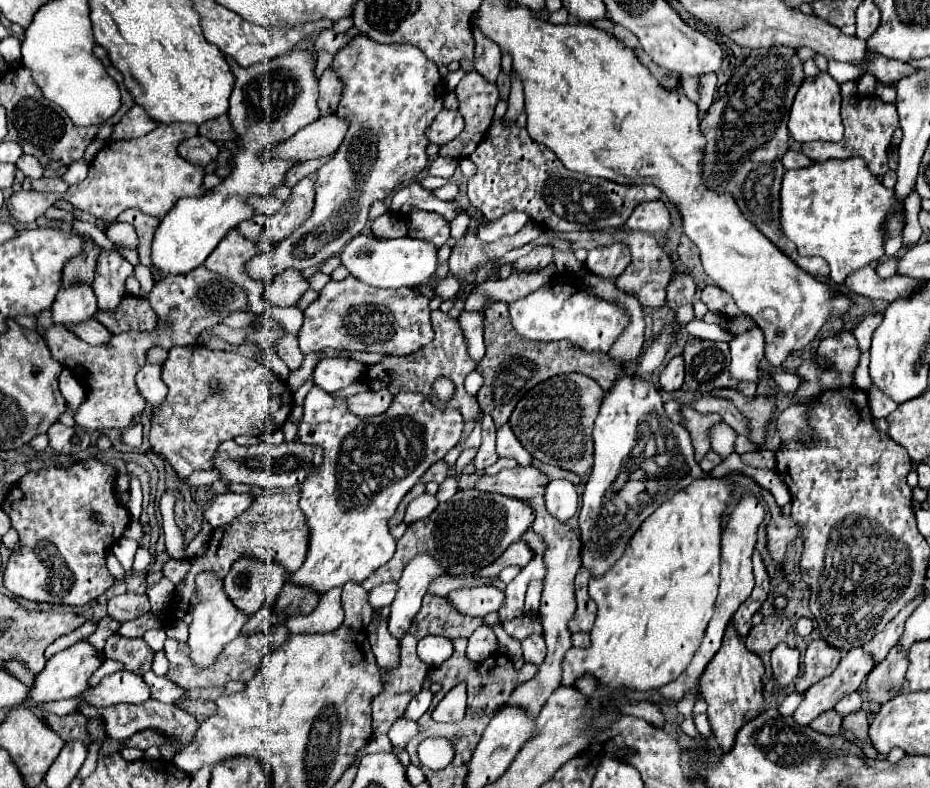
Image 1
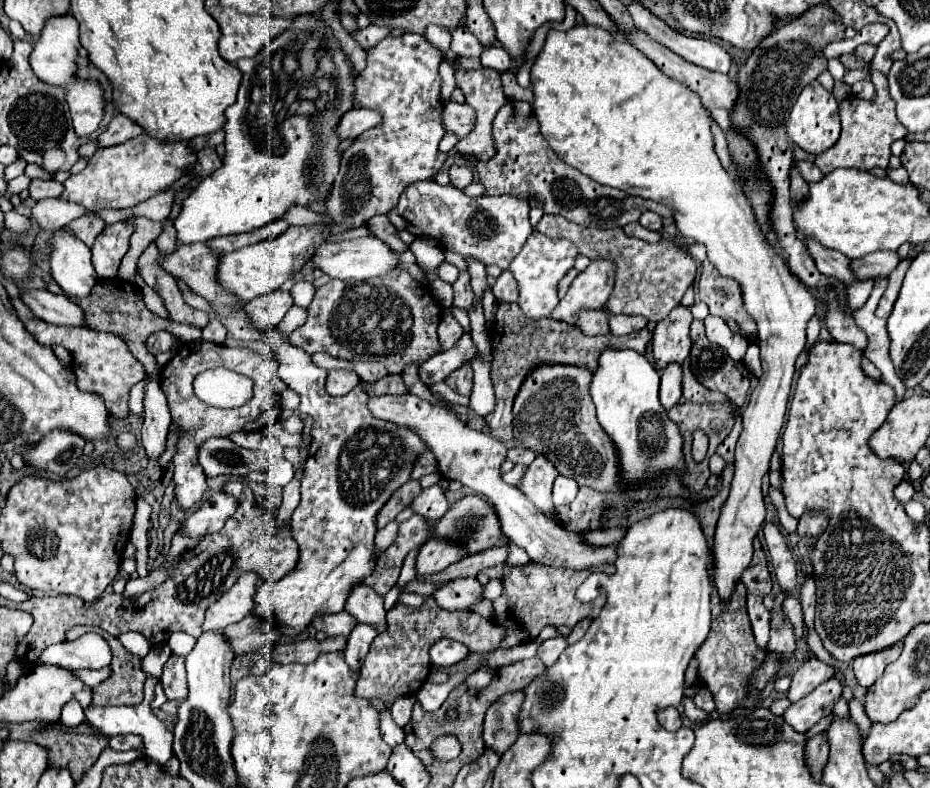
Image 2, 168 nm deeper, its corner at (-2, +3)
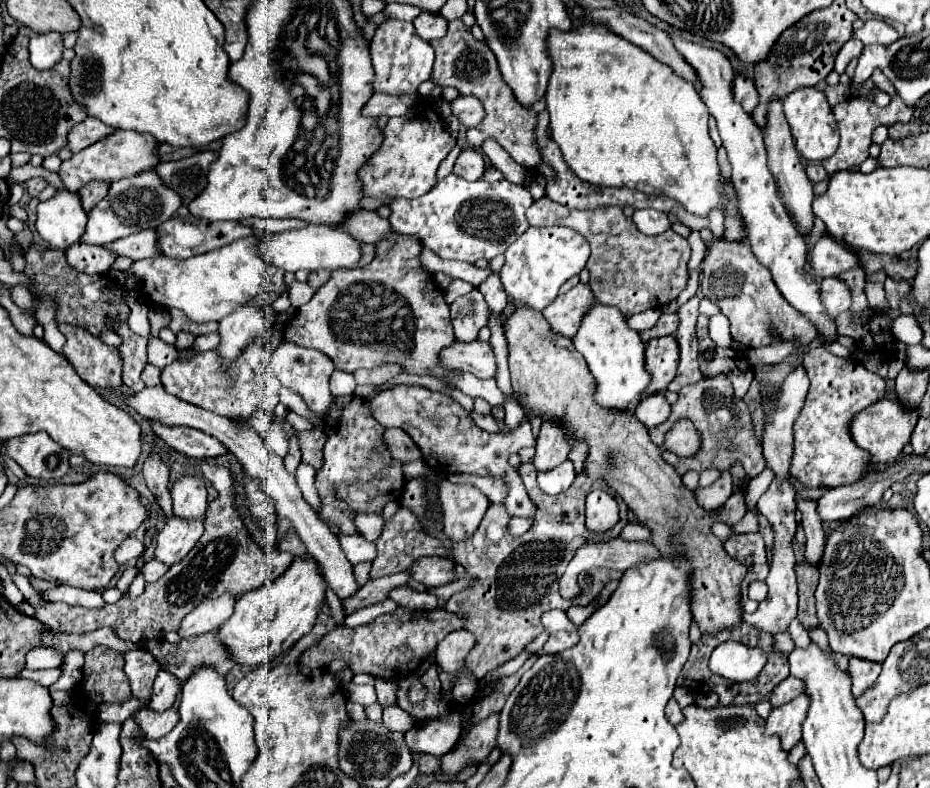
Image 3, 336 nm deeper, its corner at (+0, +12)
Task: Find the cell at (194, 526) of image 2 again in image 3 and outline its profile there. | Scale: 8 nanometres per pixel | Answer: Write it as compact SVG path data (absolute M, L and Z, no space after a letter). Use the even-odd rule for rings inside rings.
M171 517L157 535L155 559L173 567L195 547L201 533L203 521L181 521L179 517Z

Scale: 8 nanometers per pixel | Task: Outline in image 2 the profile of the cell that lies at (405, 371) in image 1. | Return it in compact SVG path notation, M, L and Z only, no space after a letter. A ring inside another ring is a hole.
M463 364L461 368L457 368L455 372L451 372L447 378L445 378L445 384L451 386L451 390L455 390L457 394L463 394L463 396L471 396L471 390L473 390L473 370L471 366Z

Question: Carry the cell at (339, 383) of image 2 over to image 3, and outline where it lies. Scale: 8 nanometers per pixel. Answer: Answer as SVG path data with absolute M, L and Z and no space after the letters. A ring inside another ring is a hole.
M339 369L333 371L333 377L329 379L329 385L331 385L331 393L333 397L341 397L341 395L353 395L357 383L353 379L351 373L341 373Z

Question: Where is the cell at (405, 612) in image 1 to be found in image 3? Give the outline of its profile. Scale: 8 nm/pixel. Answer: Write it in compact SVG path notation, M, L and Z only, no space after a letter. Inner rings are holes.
M447 479L441 481L441 485L439 485L439 501L443 507L443 525L445 525L443 531L445 531L445 537L451 541L469 539L477 531L477 527L479 527L479 523L481 523L481 519L489 507L489 499L475 485L451 483Z

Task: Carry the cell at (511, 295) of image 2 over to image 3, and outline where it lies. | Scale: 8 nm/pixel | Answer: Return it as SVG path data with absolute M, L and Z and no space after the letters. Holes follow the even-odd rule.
M497 273L491 275L491 277L489 277L487 281L483 281L477 289L483 293L483 297L485 297L487 305L489 305L489 311L491 311L493 315L501 315L503 309L507 307L507 293L505 293L505 289L503 289L503 285L501 285L499 275L497 275Z

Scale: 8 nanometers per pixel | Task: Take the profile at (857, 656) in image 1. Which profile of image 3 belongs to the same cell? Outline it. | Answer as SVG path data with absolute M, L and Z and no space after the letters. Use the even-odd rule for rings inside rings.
M799 695L791 703L777 707L771 711L765 723L765 735L779 735L781 749L791 751L801 741L801 721L805 719L805 709L809 707L809 701L805 701L805 695Z

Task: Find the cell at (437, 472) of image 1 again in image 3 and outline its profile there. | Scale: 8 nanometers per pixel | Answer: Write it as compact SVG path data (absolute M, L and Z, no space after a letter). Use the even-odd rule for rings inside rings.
M385 429L383 441L385 441L385 447L391 451L391 455L403 463L421 459L421 451L403 429Z

